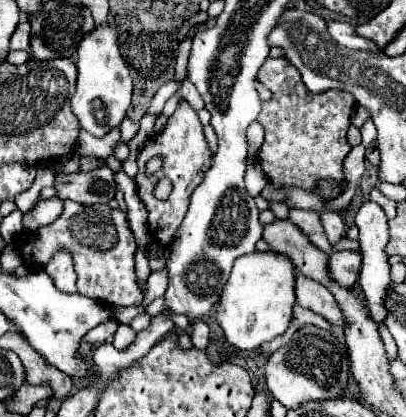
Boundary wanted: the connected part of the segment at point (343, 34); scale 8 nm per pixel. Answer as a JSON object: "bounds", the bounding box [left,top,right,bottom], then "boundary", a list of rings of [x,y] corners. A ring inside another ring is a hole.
{"bounds":[327,23,385,53],"boundary":[[[327,23],[327,29],[331,33],[331,37],[339,43],[345,45],[347,49],[357,49],[357,51],[367,51],[367,53],[385,53],[383,49],[377,47],[377,43],[369,41],[367,37],[361,37],[359,33],[355,33],[355,29],[349,23]]]}

